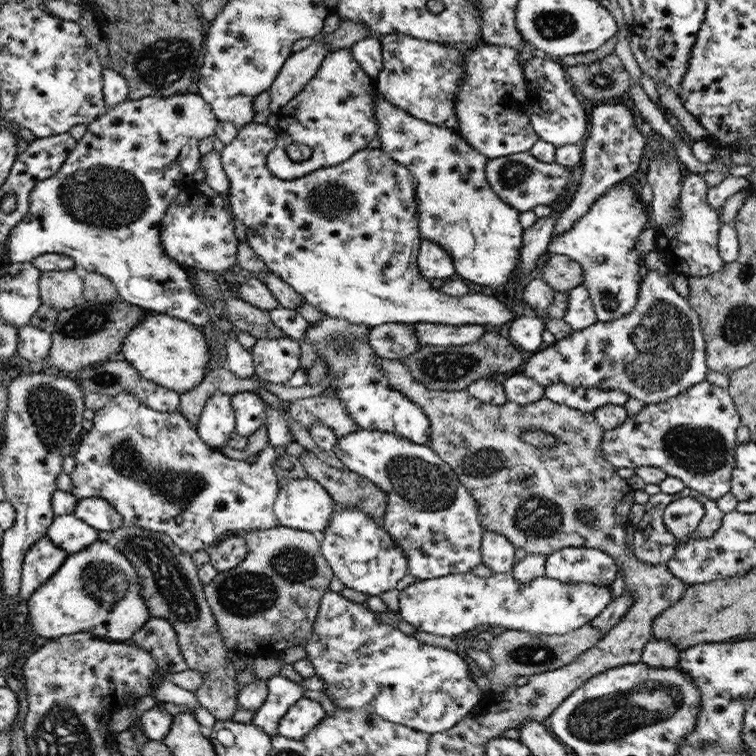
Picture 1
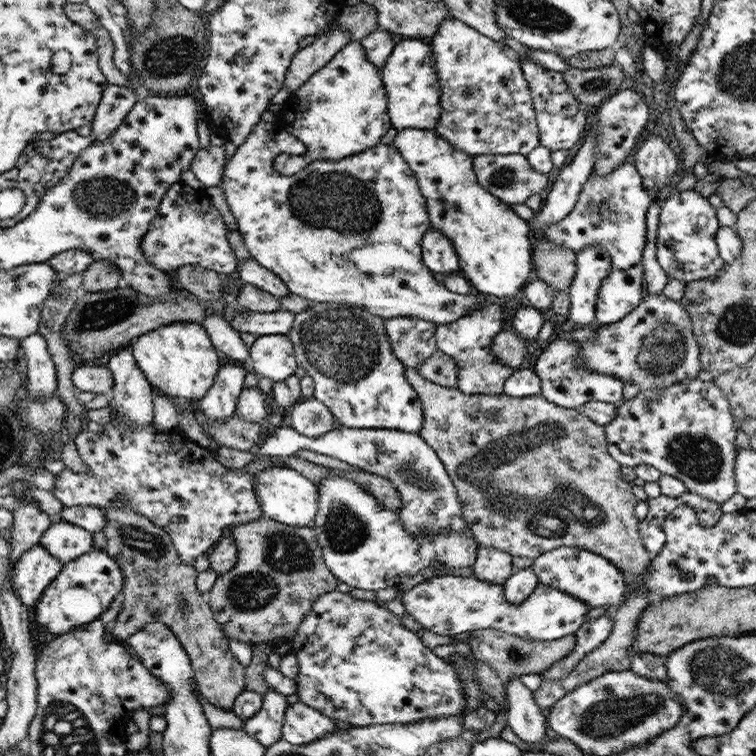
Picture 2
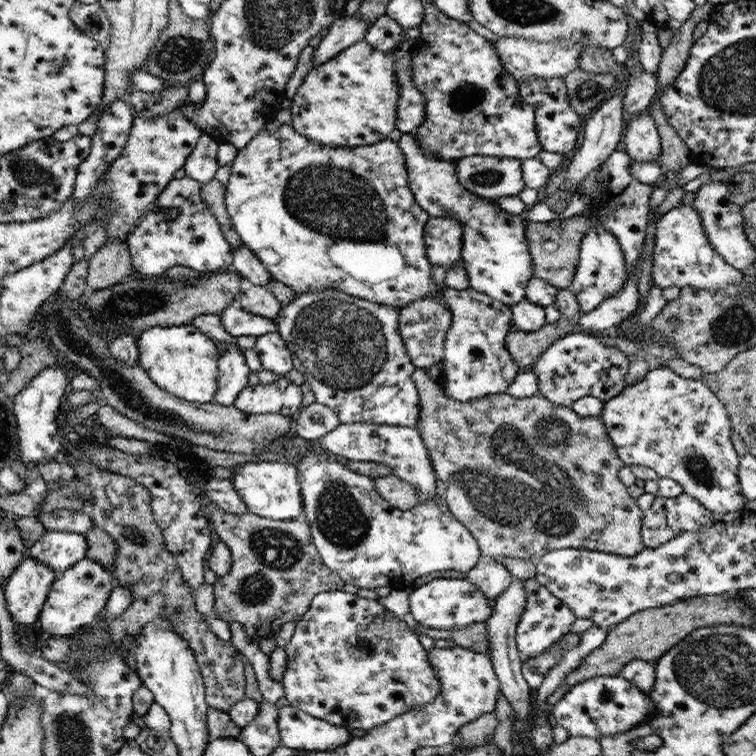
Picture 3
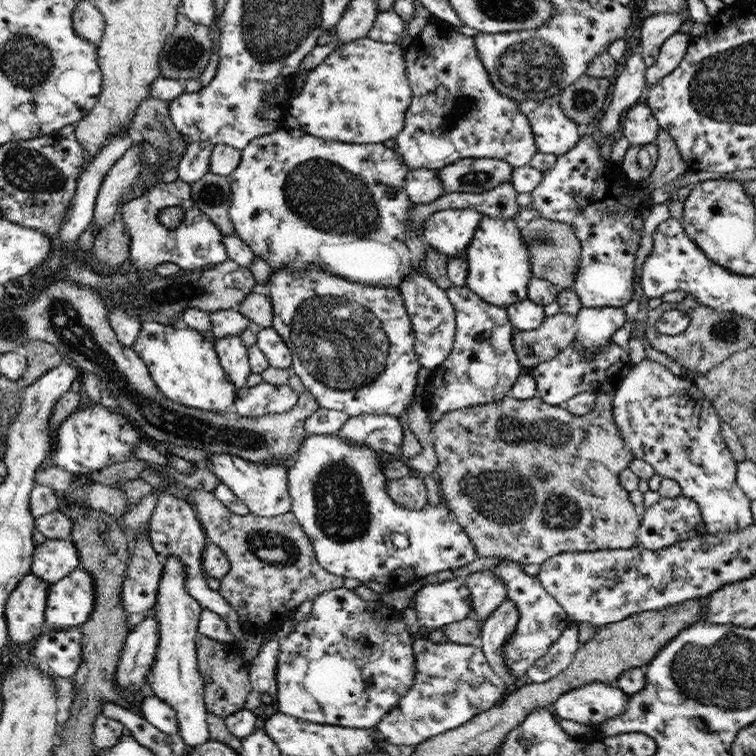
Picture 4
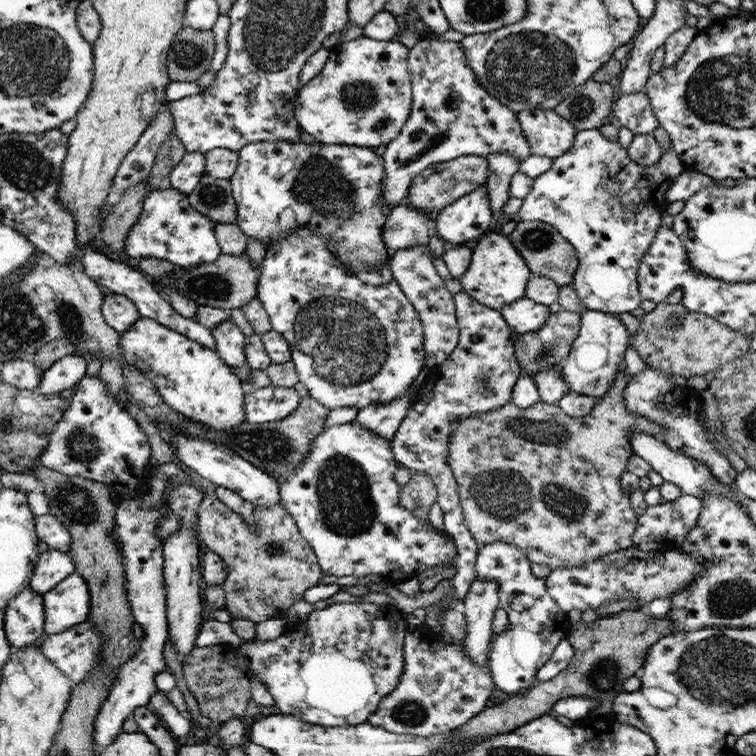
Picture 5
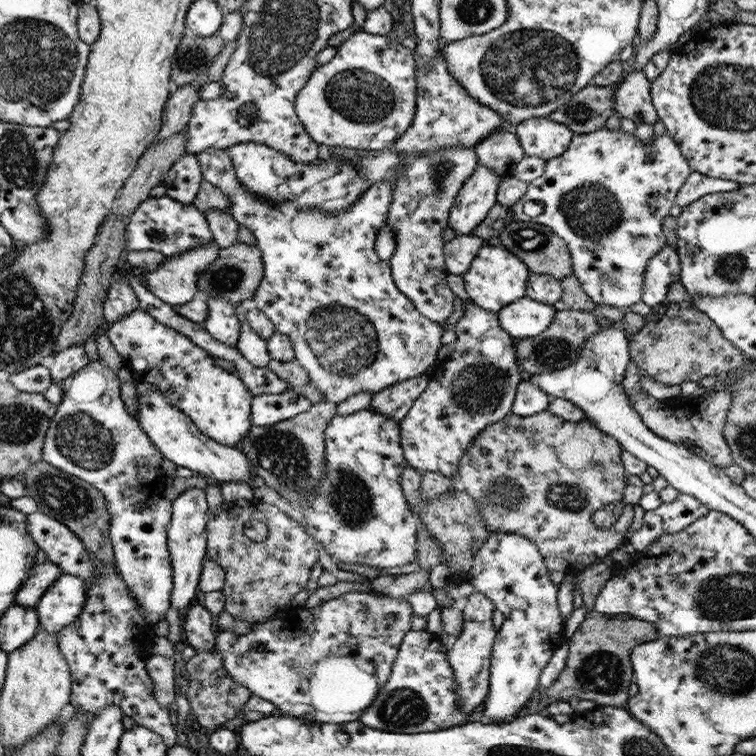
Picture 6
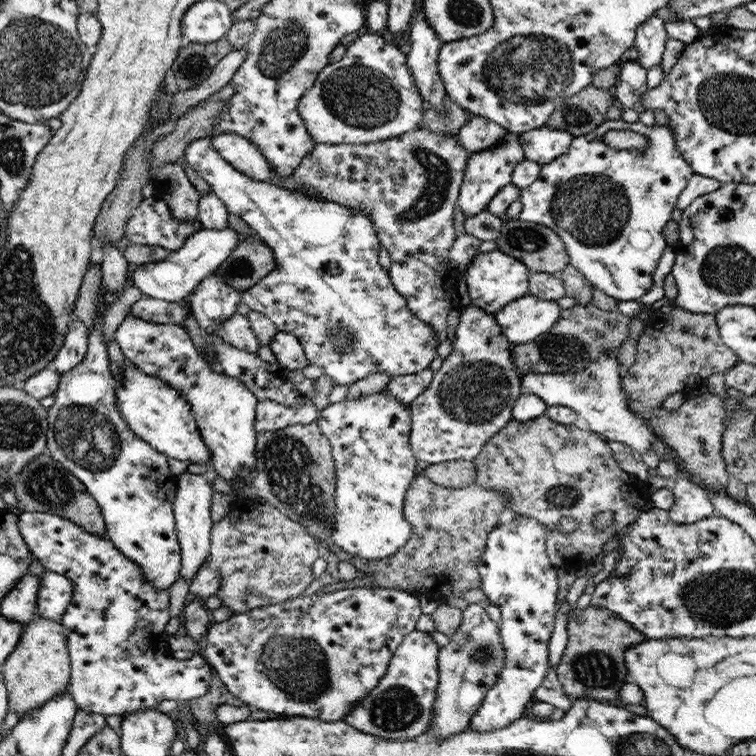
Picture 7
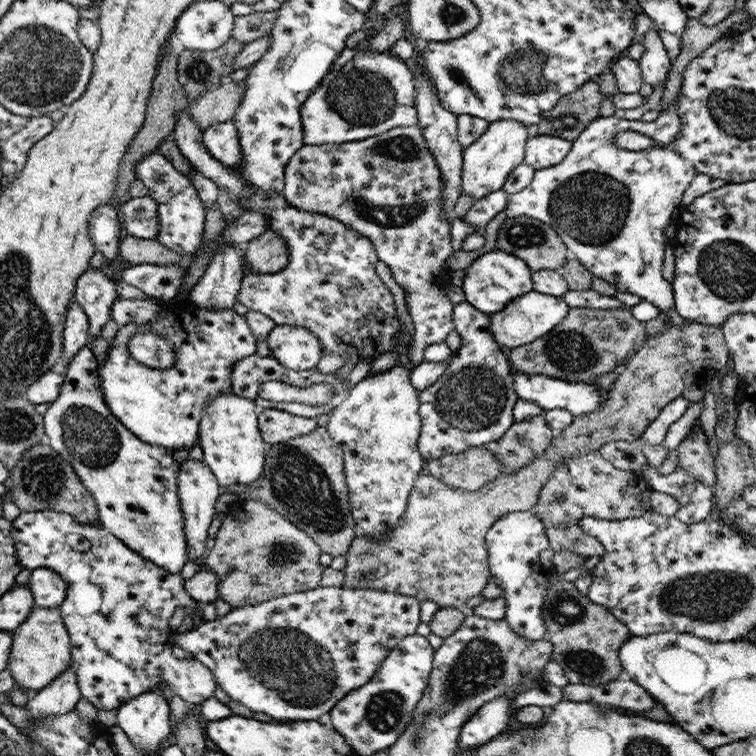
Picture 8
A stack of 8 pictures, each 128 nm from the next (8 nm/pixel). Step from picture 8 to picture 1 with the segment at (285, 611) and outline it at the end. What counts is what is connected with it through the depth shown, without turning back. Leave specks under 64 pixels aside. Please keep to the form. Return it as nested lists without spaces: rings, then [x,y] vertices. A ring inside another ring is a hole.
[[[330,590],[321,599],[314,634],[310,634],[310,642],[305,648],[306,659],[314,665],[315,675],[326,683],[323,692],[332,698],[335,707],[377,714],[431,736],[453,728],[482,700],[468,664],[458,653],[424,644],[394,625],[382,624],[378,614],[367,609],[365,603],[347,600],[340,592]]]

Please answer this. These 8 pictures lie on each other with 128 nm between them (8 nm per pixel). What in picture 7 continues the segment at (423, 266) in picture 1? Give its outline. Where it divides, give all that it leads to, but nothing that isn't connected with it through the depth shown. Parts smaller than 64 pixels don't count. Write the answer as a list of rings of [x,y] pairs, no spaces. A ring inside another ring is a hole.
[[[510,132],[502,144],[482,150],[482,152],[472,153],[468,158],[466,170],[464,170],[464,182],[460,186],[457,204],[466,217],[481,213],[486,210],[490,200],[498,194],[500,190],[511,183],[511,176],[516,165],[524,161],[524,152],[518,141],[518,134]]]

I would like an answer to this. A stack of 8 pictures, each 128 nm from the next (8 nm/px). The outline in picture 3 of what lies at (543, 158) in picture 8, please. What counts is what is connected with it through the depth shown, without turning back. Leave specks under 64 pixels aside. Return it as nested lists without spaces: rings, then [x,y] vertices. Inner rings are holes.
[[[562,77],[550,80],[547,78],[525,80],[519,85],[519,95],[521,100],[535,108],[535,126],[541,151],[564,156],[576,148],[578,134],[583,129],[585,119],[580,118],[579,114],[572,110]]]

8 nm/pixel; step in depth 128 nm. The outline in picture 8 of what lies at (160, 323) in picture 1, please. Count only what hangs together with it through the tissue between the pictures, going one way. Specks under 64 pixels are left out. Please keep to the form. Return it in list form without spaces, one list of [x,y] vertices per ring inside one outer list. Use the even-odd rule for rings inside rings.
[[[155,330],[137,332],[129,342],[129,350],[139,363],[159,369],[170,368],[175,361],[173,342]],[[221,392],[203,412],[200,422],[200,444],[204,462],[210,466],[222,486],[253,486],[265,470],[266,442],[261,434],[260,413],[250,399]]]

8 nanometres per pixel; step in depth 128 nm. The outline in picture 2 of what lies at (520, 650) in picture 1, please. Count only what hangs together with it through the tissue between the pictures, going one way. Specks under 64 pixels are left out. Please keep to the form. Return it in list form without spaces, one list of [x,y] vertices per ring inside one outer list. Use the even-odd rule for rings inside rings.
[[[486,629],[476,630],[472,632],[471,638],[467,639],[470,645],[471,655],[474,659],[487,663],[502,681],[503,686],[510,684],[510,680],[521,678],[524,674],[541,675],[544,670],[548,670],[550,666],[562,662],[576,646],[575,634],[558,638],[554,641],[530,641],[530,639],[522,639],[515,635],[507,634],[502,630]]]

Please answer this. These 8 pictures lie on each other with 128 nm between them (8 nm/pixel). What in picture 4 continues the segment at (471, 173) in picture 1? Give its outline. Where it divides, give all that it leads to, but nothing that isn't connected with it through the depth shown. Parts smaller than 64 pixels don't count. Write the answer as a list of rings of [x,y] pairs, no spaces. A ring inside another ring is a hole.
[[[416,169],[408,171],[404,191],[413,205],[430,204],[444,194],[437,170]],[[483,214],[463,257],[467,262],[465,285],[484,302],[507,307],[527,298],[527,286],[533,277],[530,255],[514,219],[490,218]]]

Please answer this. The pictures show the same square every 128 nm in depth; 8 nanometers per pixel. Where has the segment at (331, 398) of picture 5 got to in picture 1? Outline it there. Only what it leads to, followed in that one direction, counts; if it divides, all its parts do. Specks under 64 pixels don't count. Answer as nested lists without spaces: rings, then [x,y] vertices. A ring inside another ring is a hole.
[[[325,314],[317,323],[310,324],[304,337],[317,348],[317,356],[327,361],[328,375],[335,376],[328,391],[333,391],[334,397],[344,403],[348,416],[360,428],[402,435],[412,442],[426,445],[430,436],[428,417],[402,391],[385,381],[377,361],[379,356],[369,343],[371,329],[367,324],[354,324],[348,319]]]

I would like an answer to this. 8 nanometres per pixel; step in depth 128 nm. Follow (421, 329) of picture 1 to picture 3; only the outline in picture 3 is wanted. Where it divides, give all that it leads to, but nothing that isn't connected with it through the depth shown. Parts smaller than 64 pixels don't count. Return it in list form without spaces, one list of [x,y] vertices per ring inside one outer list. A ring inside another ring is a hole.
[[[445,286],[441,292],[453,314],[441,360],[444,365],[443,378],[438,380],[443,385],[446,397],[466,402],[506,393],[516,375],[523,370],[513,361],[505,347],[506,337],[513,329],[511,307],[471,288],[454,290]]]

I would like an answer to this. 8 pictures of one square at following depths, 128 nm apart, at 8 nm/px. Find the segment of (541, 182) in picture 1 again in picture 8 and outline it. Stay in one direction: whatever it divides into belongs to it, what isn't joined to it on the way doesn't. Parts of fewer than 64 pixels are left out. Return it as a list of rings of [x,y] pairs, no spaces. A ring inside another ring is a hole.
[[[417,125],[398,126],[366,140],[305,145],[294,154],[285,170],[285,189],[282,192],[284,200],[302,212],[327,214],[360,236],[369,238],[378,253],[378,259],[390,268],[391,277],[400,286],[400,294],[406,295],[407,309],[415,324],[407,350],[414,367],[425,361],[423,354],[428,345],[444,341],[454,329],[454,304],[444,292],[447,286],[452,285],[450,273],[445,266],[446,260],[454,252],[452,223],[447,223],[442,205],[444,184],[438,163],[428,151],[422,129]]]

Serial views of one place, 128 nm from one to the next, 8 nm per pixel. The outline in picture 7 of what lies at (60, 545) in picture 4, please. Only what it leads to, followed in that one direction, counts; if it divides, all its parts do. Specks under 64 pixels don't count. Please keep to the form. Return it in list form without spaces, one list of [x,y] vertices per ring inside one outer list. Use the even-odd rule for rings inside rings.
[[[26,573],[16,588],[1,604],[1,617],[10,621],[28,623],[37,617],[37,603],[40,597],[41,575]]]

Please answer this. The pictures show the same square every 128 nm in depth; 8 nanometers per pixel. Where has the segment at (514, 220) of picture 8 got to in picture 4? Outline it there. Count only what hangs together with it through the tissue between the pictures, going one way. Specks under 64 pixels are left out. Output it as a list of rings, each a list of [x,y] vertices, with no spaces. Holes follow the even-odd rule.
[[[536,217],[520,229],[522,242],[530,255],[531,273],[534,277],[543,278],[560,289],[570,289],[575,284],[581,258],[581,242],[578,240],[573,226],[567,222],[556,222]]]

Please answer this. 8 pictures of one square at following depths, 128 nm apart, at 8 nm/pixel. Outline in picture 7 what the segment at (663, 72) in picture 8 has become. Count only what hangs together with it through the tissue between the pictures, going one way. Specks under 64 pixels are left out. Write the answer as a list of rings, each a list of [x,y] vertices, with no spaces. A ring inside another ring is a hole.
[[[656,14],[641,24],[635,32],[635,44],[638,49],[639,57],[637,61],[645,68],[654,68],[657,64],[661,64],[662,53],[664,52],[664,44],[669,36],[665,31],[665,22],[656,17]]]

